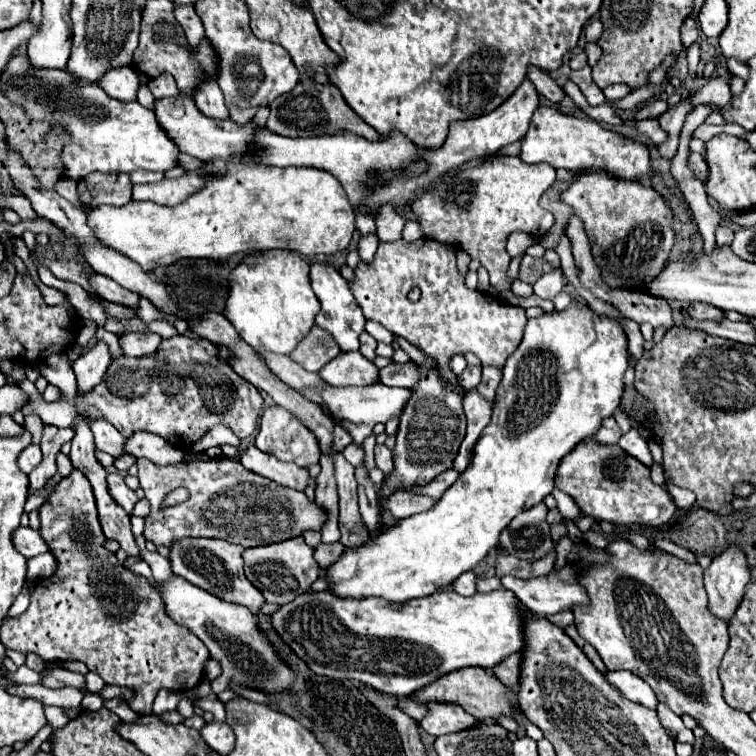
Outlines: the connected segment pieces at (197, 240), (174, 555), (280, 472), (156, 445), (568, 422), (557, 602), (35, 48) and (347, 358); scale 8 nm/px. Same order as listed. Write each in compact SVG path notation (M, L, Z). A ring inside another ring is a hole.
M231 166L231 170L223 176L223 178L207 178L207 186L193 194L191 198L187 198L185 202L181 202L179 206L175 208L169 208L169 206L159 206L155 202L129 202L127 206L121 206L119 210L115 210L115 206L101 206L99 210L89 210L89 222L91 222L91 228L95 230L95 234L99 234L99 240L101 242L107 242L107 246L111 246L113 250L119 250L121 254L127 254L127 258L131 258L133 262L137 262L139 266L143 266L143 270L151 272L155 270L157 266L169 266L171 262L175 260L181 260L181 258L213 258L213 260L221 260L221 258L229 258L231 254L237 254L237 252L245 252L245 254L251 254L251 252L257 252L257 250L273 250L273 248L287 248L287 250L293 250L293 252L299 252L301 256L317 256L317 254L333 254L333 252L339 252L339 250L345 250L351 242L351 236L355 232L355 214L347 202L347 194L341 186L341 182L333 176L333 174L327 174L323 170L315 170L315 168L267 168L267 166Z
M181 538L171 544L169 562L171 562L171 570L177 576L185 578L187 582L195 586L203 586L203 590L215 594L217 598L223 598L225 602L245 606L253 614L259 614L259 608L265 602L265 598L245 578L243 558L241 558L243 550L245 550L243 546L231 544L227 540L217 540L217 538L213 540L211 538Z
M249 444L245 450L239 452L239 462L247 470L261 474L269 480L275 480L277 484L283 484L283 486L289 486L295 490L305 490L305 486L307 486L309 474L305 468L299 468L291 462L283 462L273 454L261 452L255 444Z
M135 432L129 436L125 442L125 452L135 458L147 458L157 466L181 464L187 458L187 452L183 448L171 446L167 440L147 432Z
M569 304L561 312L553 310L529 320L519 348L503 366L503 380L497 388L493 418L475 444L471 464L431 510L399 520L397 526L381 532L359 550L345 550L343 558L325 572L331 592L351 598L379 596L389 602L403 604L413 598L431 596L435 590L453 584L463 572L473 570L473 566L499 544L501 530L519 512L539 504L553 492L553 478L561 458L567 456L583 438L595 436L603 418L611 416L619 408L627 366L627 334L621 320L613 316L597 314L589 308L581 308L579 304Z
M565 566L559 572L547 576L521 580L515 576L503 576L503 588L511 590L517 600L535 616L557 614L559 610L571 610L575 604L585 604L587 594L577 582L579 570Z
M47 26L43 28L45 30L31 38L29 62L39 68L65 68L71 52L71 26L61 26L61 30L51 28L51 32L47 30Z
M341 352L319 376L331 386L369 386L377 382L377 366L359 352Z

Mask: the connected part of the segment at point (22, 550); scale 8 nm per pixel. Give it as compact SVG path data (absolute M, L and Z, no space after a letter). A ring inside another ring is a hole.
M19 526L17 530L13 530L13 546L17 548L19 554L23 554L25 558L33 558L37 554L47 552L47 544L43 542L41 534L33 528L23 528Z

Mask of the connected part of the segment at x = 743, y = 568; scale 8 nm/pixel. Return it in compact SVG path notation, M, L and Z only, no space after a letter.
M729 546L703 570L703 580L709 596L709 612L729 622L743 600L745 584L751 580L745 552L739 546Z

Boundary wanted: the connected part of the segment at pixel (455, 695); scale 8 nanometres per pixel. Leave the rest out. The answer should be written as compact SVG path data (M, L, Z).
M461 668L451 674L443 674L443 678L437 678L429 686L417 690L411 694L415 702L429 704L429 702L445 702L445 704L459 704L465 712L479 720L497 720L499 716L513 716L519 706L515 704L515 692L511 692L507 686L503 686L493 674L487 674L483 668Z

